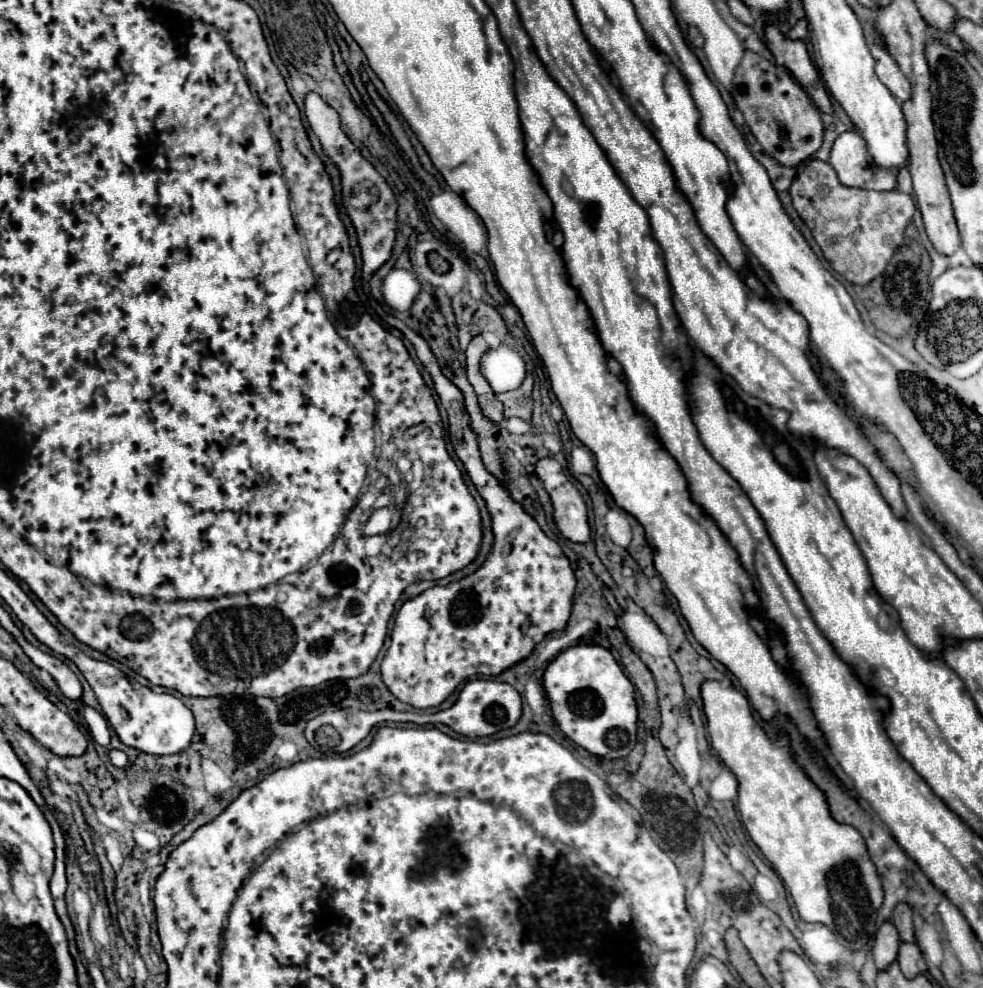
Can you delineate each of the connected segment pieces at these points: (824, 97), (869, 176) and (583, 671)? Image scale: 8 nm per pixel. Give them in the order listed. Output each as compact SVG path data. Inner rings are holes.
M776 25L766 27L766 41L770 45L772 55L776 57L778 65L784 65L792 71L792 75L798 79L798 83L806 89L806 93L812 97L816 107L822 113L834 113L830 97L826 93L826 87L822 83L822 77L818 75L816 67L810 61L808 49L802 41L790 41L786 39Z
M856 129L842 133L834 141L830 165L836 169L840 183L846 187L892 191L898 185L898 173L894 169L874 165L866 149L866 141Z
M576 645L562 651L548 665L542 685L554 719L576 745L604 759L620 759L634 749L638 729L634 685L608 649L598 645Z

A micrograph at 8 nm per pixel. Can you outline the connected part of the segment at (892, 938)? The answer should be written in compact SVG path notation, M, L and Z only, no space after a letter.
M892 921L882 923L876 931L876 939L874 939L874 947L872 947L876 967L886 969L890 963L894 963L898 957L898 947L900 947L900 935L898 935L894 923Z

